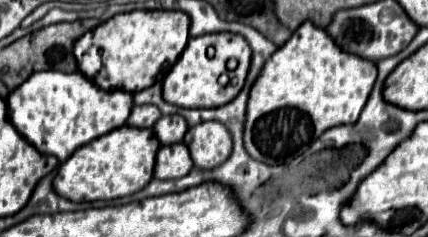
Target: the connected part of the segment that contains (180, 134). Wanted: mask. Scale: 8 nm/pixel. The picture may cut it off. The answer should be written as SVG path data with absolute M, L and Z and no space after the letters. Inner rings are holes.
M164 115L152 127L152 133L160 141L160 145L180 143L184 139L186 131L188 131L188 125L186 125L184 117L180 117L180 115Z

